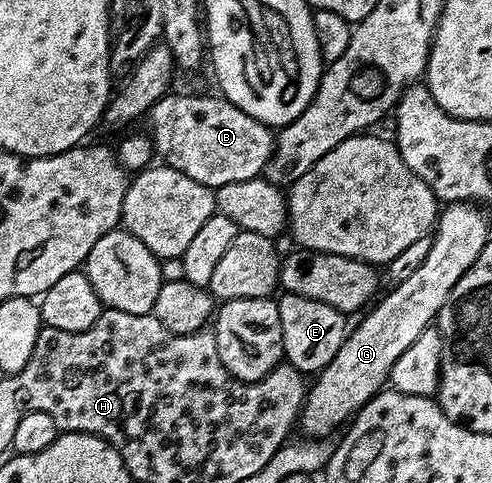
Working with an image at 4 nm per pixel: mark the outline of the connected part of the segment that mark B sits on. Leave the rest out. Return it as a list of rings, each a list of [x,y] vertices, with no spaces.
[[[219,93],[163,95],[148,112],[147,123],[156,155],[178,173],[186,173],[186,177],[213,189],[230,185],[230,181],[257,178],[272,156],[273,128],[250,117],[250,113],[242,113],[238,105]]]

